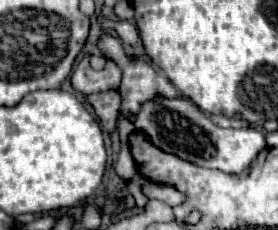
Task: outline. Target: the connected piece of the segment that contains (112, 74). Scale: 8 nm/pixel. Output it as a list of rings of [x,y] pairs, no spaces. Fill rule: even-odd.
[[[87,56],[75,66],[71,74],[73,88],[83,94],[87,94],[87,90],[95,90],[95,92],[119,90],[119,82],[121,82],[119,66],[107,66],[103,70],[93,70]]]

